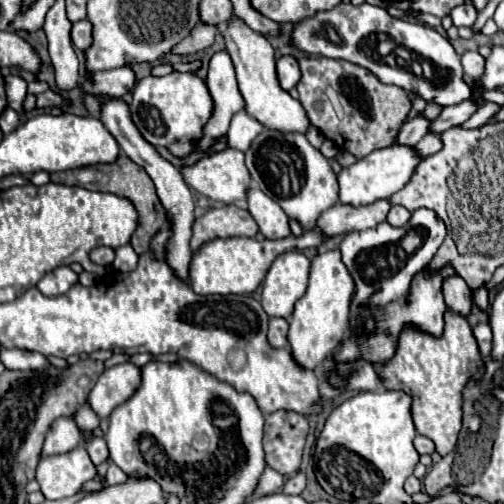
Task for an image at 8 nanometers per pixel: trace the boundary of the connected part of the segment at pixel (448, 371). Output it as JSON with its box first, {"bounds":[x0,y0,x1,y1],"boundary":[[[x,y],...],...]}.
{"bounds":[375,310,483,456],"boundary":[[[447,310],[445,330],[439,338],[415,326],[403,326],[395,356],[387,364],[377,364],[375,370],[387,390],[403,390],[413,398],[411,416],[417,432],[431,438],[441,456],[449,454],[461,430],[461,390],[469,378],[483,374],[483,360],[467,318]]]}

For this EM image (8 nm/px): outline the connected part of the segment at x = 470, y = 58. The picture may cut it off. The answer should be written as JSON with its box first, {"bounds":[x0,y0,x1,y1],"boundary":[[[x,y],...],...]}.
{"bounds":[461,52,485,78],"boundary":[[[465,52],[461,56],[461,64],[467,76],[471,78],[479,78],[483,74],[483,66],[485,66],[485,58],[479,52]]]}

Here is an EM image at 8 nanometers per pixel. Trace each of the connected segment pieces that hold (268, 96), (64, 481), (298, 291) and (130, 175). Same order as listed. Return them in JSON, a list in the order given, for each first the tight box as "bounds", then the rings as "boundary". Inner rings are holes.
[{"bounds":[223,18,309,132],"boundary":[[[231,18],[227,22],[223,38],[225,38],[227,52],[229,52],[229,56],[235,64],[239,90],[241,90],[241,96],[245,100],[245,106],[247,106],[249,114],[253,118],[257,118],[265,128],[271,128],[271,130],[305,132],[307,126],[309,126],[307,114],[305,114],[303,106],[299,104],[299,100],[293,100],[289,96],[289,92],[281,90],[277,74],[275,74],[273,48],[267,42],[267,38],[253,32],[251,28],[247,28],[247,24],[243,24],[243,20],[239,20],[239,18]]]},{"bounds":[37,444,95,500],"boundary":[[[79,444],[75,450],[43,456],[37,464],[37,482],[47,500],[59,500],[73,496],[81,486],[95,478],[95,466],[85,452],[85,446]]]},{"bounds":[263,250,311,318],"boundary":[[[291,250],[275,258],[263,282],[263,310],[269,316],[291,318],[295,302],[305,294],[311,262],[303,252]]]},{"bounds":[51,154,165,254],"boundary":[[[125,154],[119,156],[119,160],[111,162],[111,164],[93,164],[89,168],[77,168],[77,170],[67,170],[67,172],[53,172],[51,174],[51,182],[55,184],[73,184],[73,186],[81,186],[87,190],[95,190],[95,192],[111,192],[117,196],[123,196],[127,200],[133,202],[139,220],[137,220],[137,228],[131,236],[131,246],[135,246],[137,254],[145,254],[151,248],[151,238],[155,236],[155,232],[159,232],[159,228],[163,228],[163,218],[165,218],[165,210],[155,194],[155,184],[153,180],[147,176],[147,172],[143,172],[141,166],[137,166],[133,160],[129,160]],[[85,170],[91,170],[87,174],[83,174]]]}]

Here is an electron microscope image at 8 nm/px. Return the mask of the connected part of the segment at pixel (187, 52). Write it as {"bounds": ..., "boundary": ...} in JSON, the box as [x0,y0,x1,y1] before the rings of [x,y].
{"bounds":[171,24,217,56],"boundary":[[[197,24],[191,34],[187,38],[183,38],[173,50],[171,54],[179,54],[179,56],[193,56],[205,48],[209,48],[215,40],[215,32],[217,28],[215,26],[209,26],[209,24]]]}

